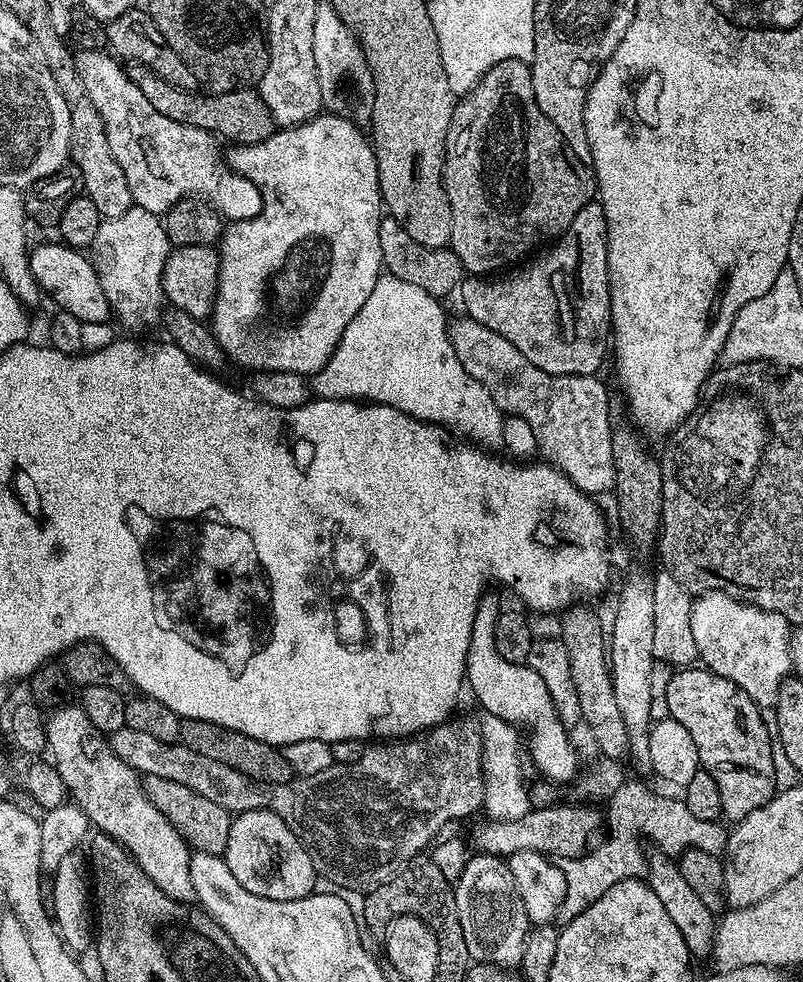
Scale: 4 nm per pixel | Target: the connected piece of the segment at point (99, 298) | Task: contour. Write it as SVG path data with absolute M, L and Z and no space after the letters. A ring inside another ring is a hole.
M63 242L56 244L40 244L31 249L28 265L32 277L45 293L52 295L55 306L61 312L74 314L81 324L86 322L105 322L112 316L112 307L106 302L106 294L102 291L102 282L98 282L96 268L91 259L83 251L69 248Z

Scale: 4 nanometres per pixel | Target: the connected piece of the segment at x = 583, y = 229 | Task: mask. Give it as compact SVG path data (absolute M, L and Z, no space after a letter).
M594 198L570 222L570 226L551 245L545 256L529 259L525 268L509 276L496 274L485 278L472 274L461 283L458 297L464 303L467 319L477 320L482 326L502 334L527 360L534 362L538 370L546 370L551 376L594 376L604 364L604 355L610 352L612 330L612 299L608 285L608 223L606 210L599 199Z

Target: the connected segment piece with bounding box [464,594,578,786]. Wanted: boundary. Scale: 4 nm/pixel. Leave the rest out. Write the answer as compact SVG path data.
M485 594L480 597L478 610L474 614L474 626L470 630L470 646L466 650L466 666L464 675L466 677L467 687L472 687L472 692L476 695L476 700L485 709L485 713L491 716L502 718L506 723L515 725L517 729L529 732L532 737L527 737L526 752L532 755L532 760L536 763L536 768L541 772L539 774L545 781L555 782L562 786L567 780L575 781L578 776L576 770L576 748L572 745L572 740L568 737L568 732L564 729L564 724L560 721L560 716L556 713L557 701L547 688L546 682L542 680L527 664L515 664L506 662L502 654L498 654L498 646L494 642L494 632L498 626L498 618L502 611L500 600L491 594Z

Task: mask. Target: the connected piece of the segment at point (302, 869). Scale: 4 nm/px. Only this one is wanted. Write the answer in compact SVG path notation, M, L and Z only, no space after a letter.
M268 808L233 815L223 857L234 878L238 878L250 894L258 894L262 898L297 900L311 896L317 887L316 867L304 849L304 843L294 834L294 830L290 830L290 826L286 826L286 822L282 822L282 818L278 818L278 814Z

